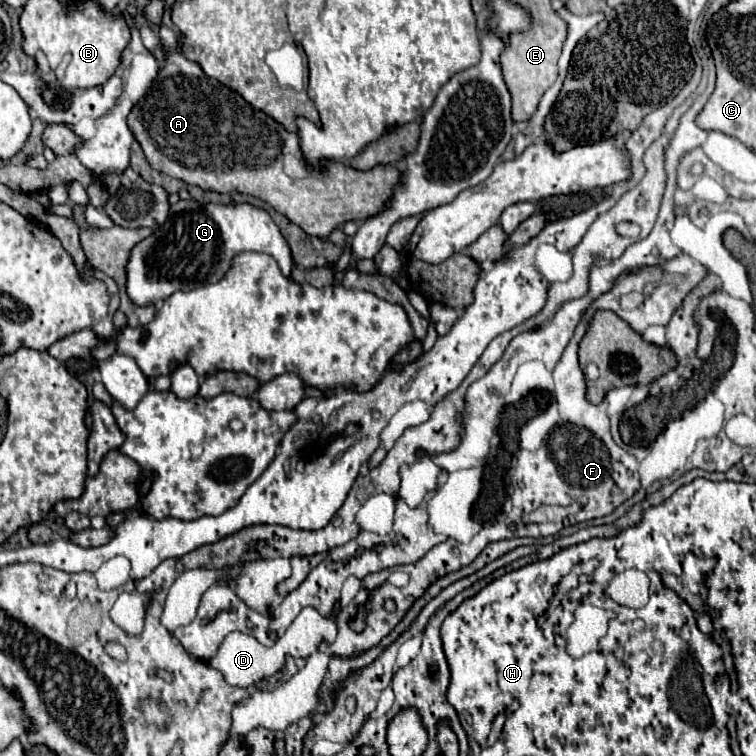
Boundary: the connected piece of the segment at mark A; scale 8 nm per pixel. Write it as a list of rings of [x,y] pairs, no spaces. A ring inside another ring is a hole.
[[[160,27],[160,39],[168,53],[166,65],[160,69],[144,99],[128,115],[128,125],[134,137],[138,139],[140,147],[144,149],[148,163],[156,171],[182,179],[188,185],[196,185],[204,191],[238,191],[242,195],[254,195],[264,203],[270,203],[278,213],[286,215],[296,225],[300,225],[308,235],[322,239],[328,237],[342,223],[374,217],[376,213],[382,213],[388,207],[394,193],[394,185],[402,183],[402,171],[398,167],[378,165],[368,171],[358,171],[346,165],[344,161],[336,161],[326,163],[326,173],[310,169],[300,153],[296,133],[286,131],[278,121],[254,109],[236,91],[228,89],[216,79],[206,77],[198,63],[188,61],[176,49],[176,35],[172,29]]]

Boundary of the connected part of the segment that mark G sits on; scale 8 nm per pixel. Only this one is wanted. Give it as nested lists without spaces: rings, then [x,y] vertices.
[[[180,201],[170,207],[168,221],[158,227],[158,231],[144,241],[140,241],[130,255],[130,261],[126,265],[128,271],[128,295],[136,305],[150,305],[160,299],[170,297],[176,291],[186,291],[194,289],[200,285],[210,285],[218,283],[220,279],[226,277],[228,269],[232,267],[232,259],[240,253],[268,253],[272,255],[282,273],[290,275],[294,267],[292,251],[280,233],[278,225],[272,221],[272,217],[264,209],[256,209],[252,205],[202,205],[198,201]]]

